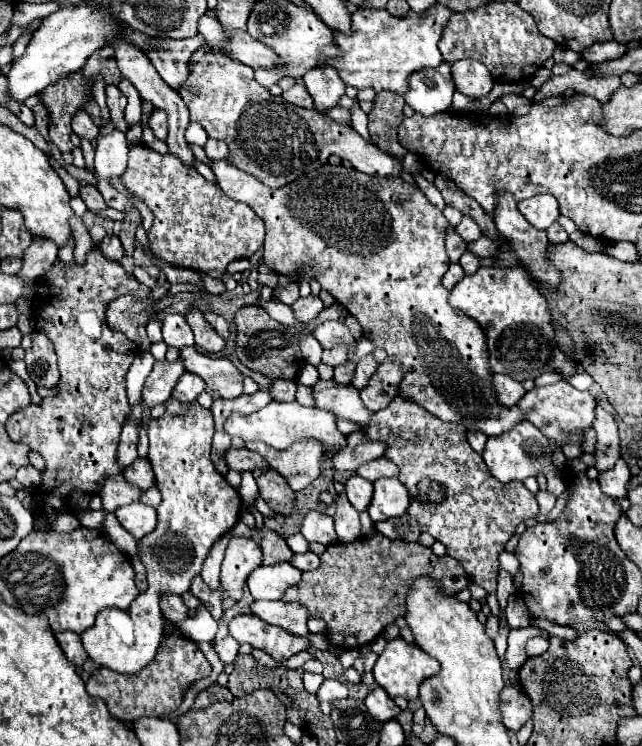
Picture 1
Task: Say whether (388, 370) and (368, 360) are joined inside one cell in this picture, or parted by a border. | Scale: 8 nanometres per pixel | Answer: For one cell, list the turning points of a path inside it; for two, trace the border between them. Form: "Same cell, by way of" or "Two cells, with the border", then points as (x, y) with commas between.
Two cells, with the border (359, 390), (367, 386), (367, 383), (369, 382), (371, 375), (375, 374), (375, 371), (377, 371), (377, 367), (379, 367), (380, 364)

